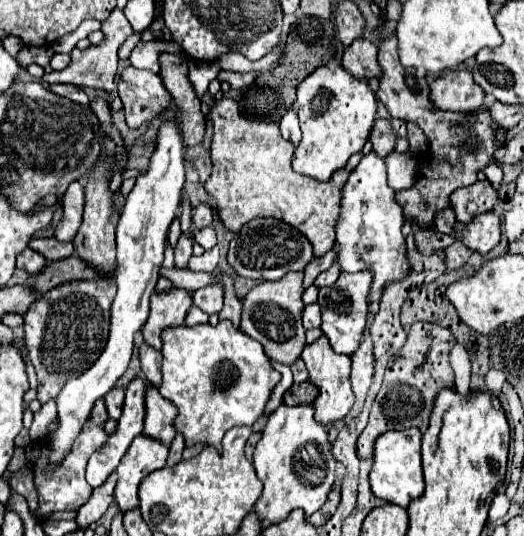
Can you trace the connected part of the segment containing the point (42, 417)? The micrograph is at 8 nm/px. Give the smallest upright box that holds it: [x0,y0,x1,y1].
[30,401,56,441]

